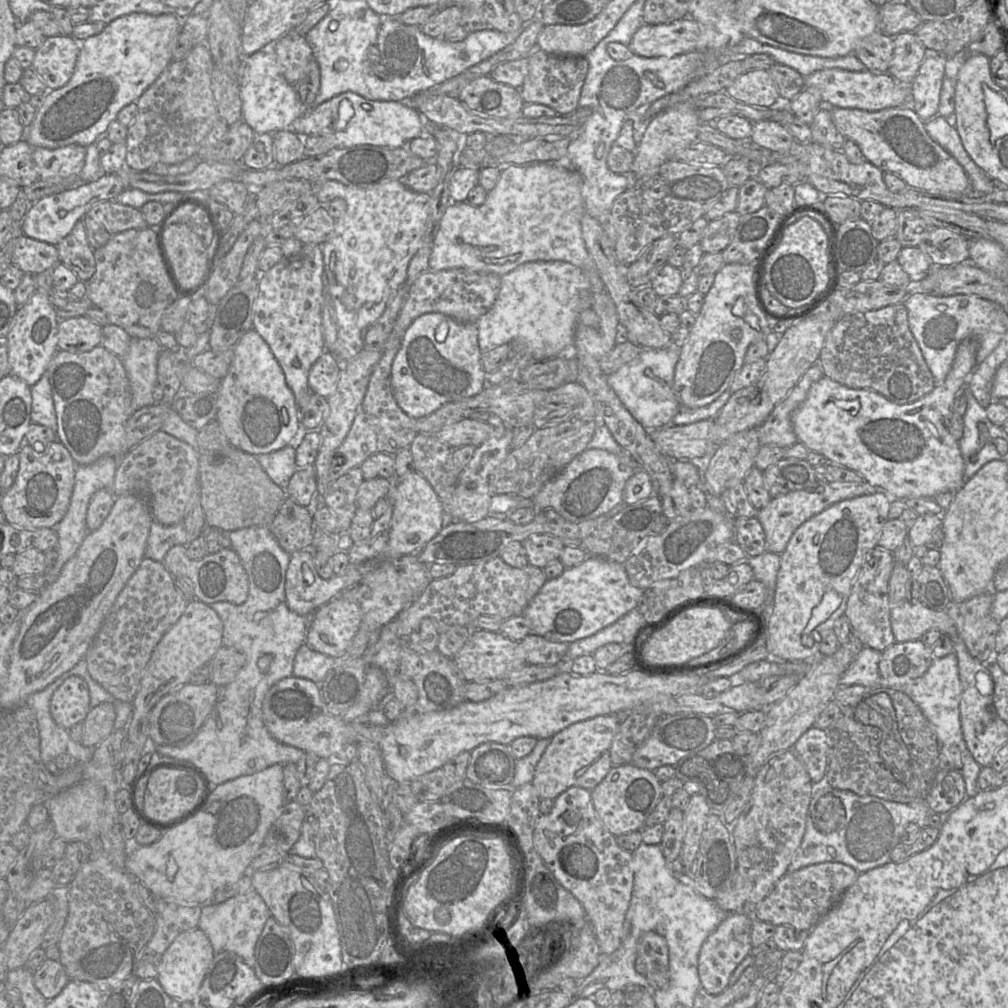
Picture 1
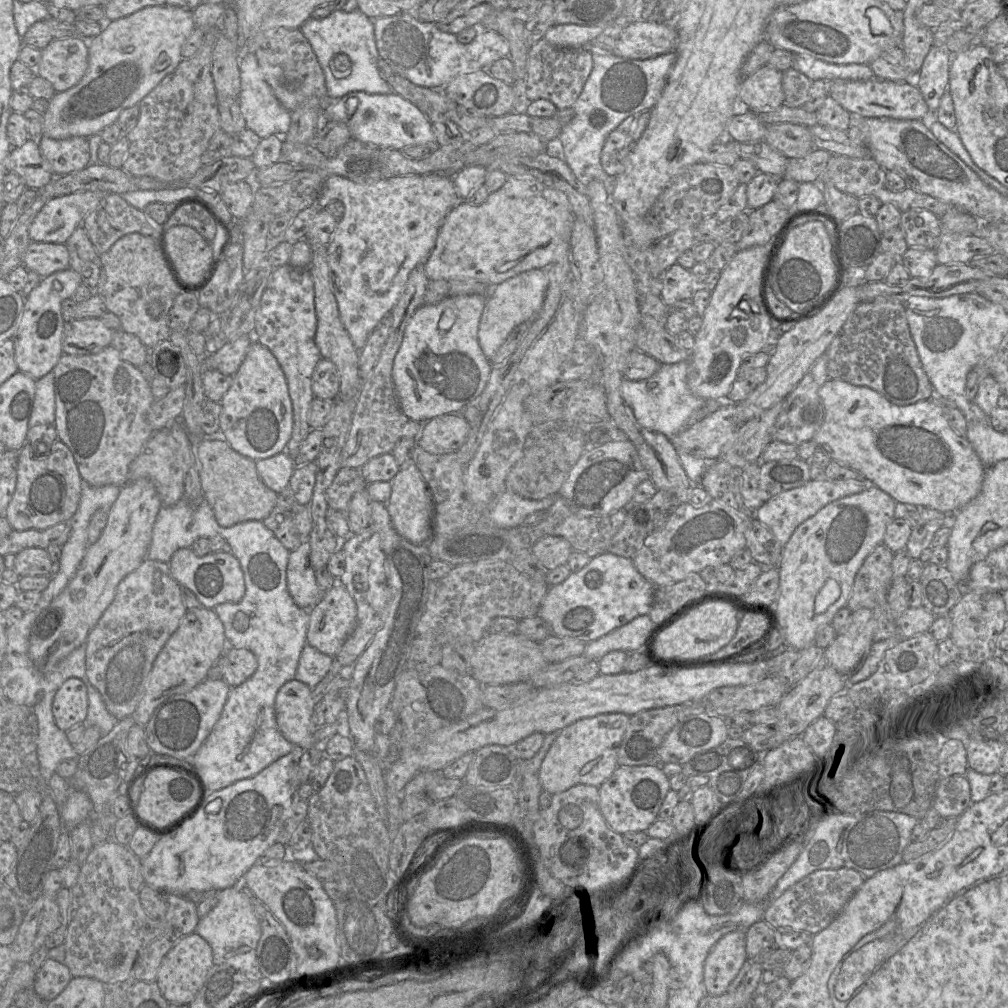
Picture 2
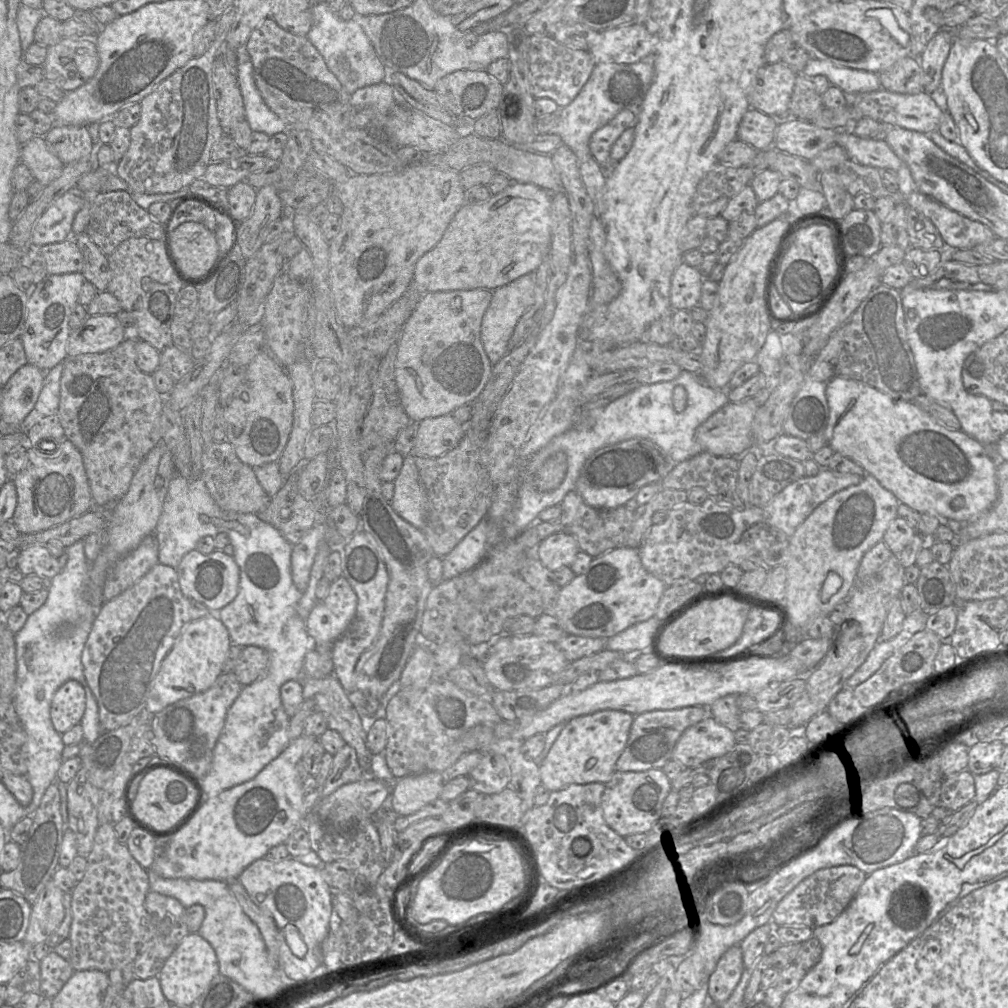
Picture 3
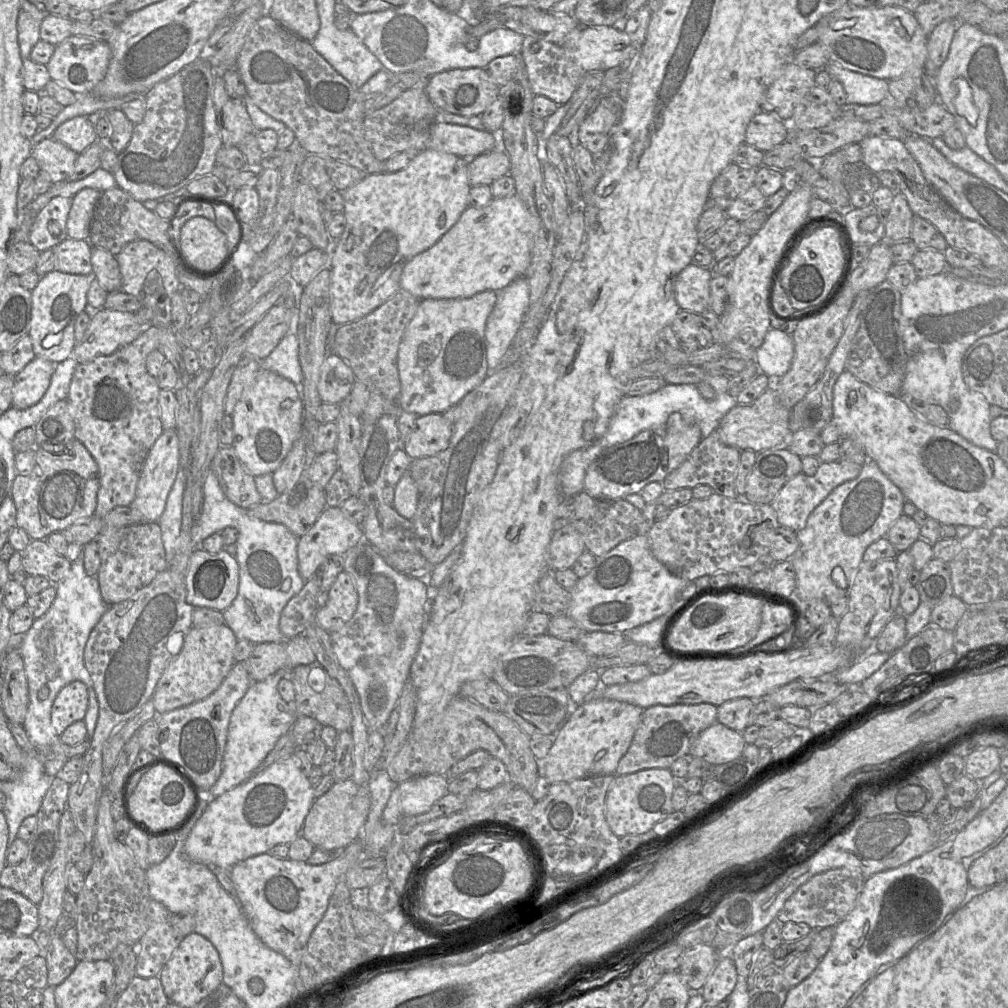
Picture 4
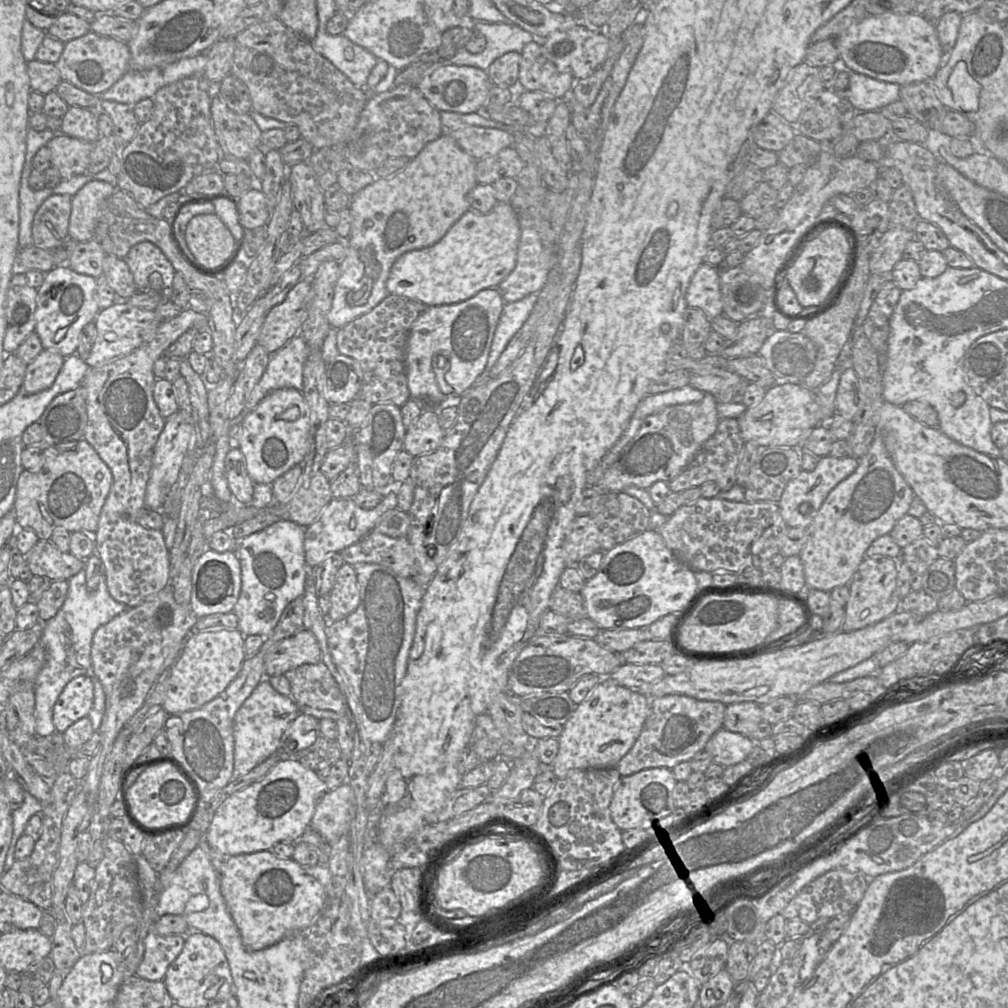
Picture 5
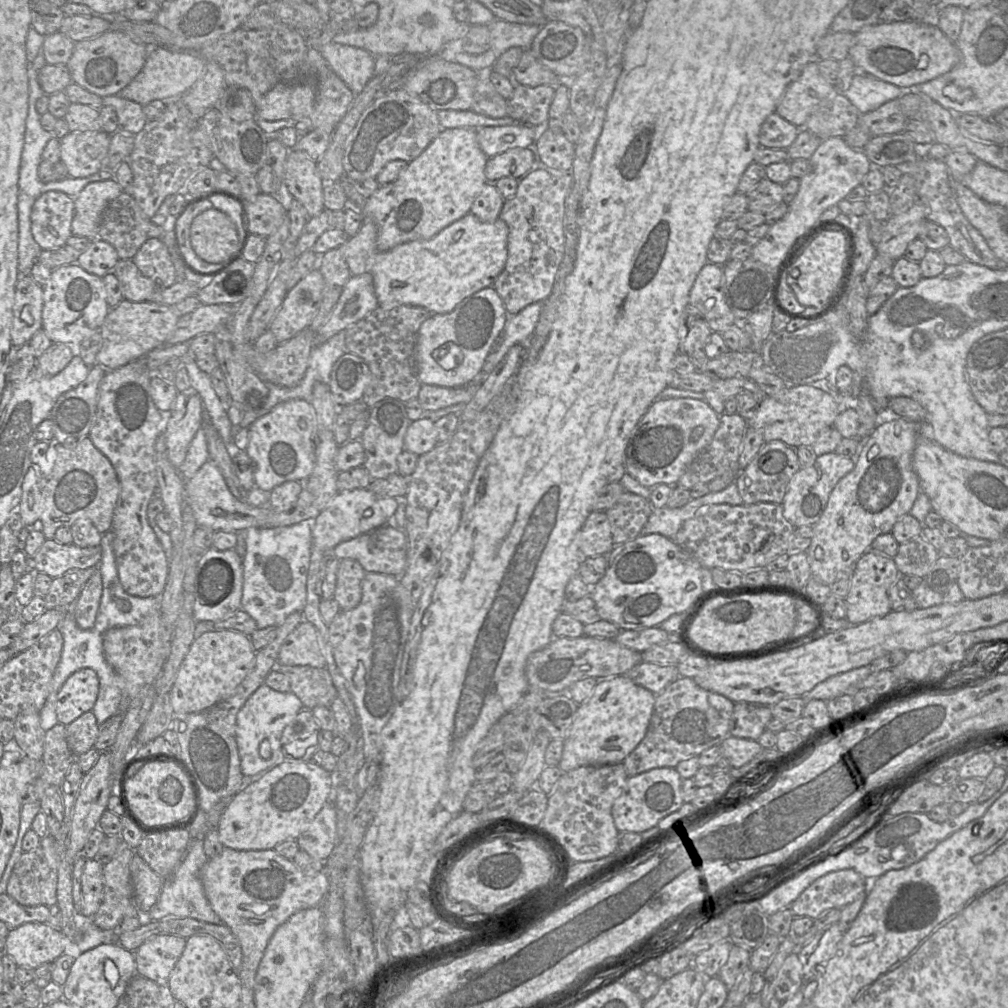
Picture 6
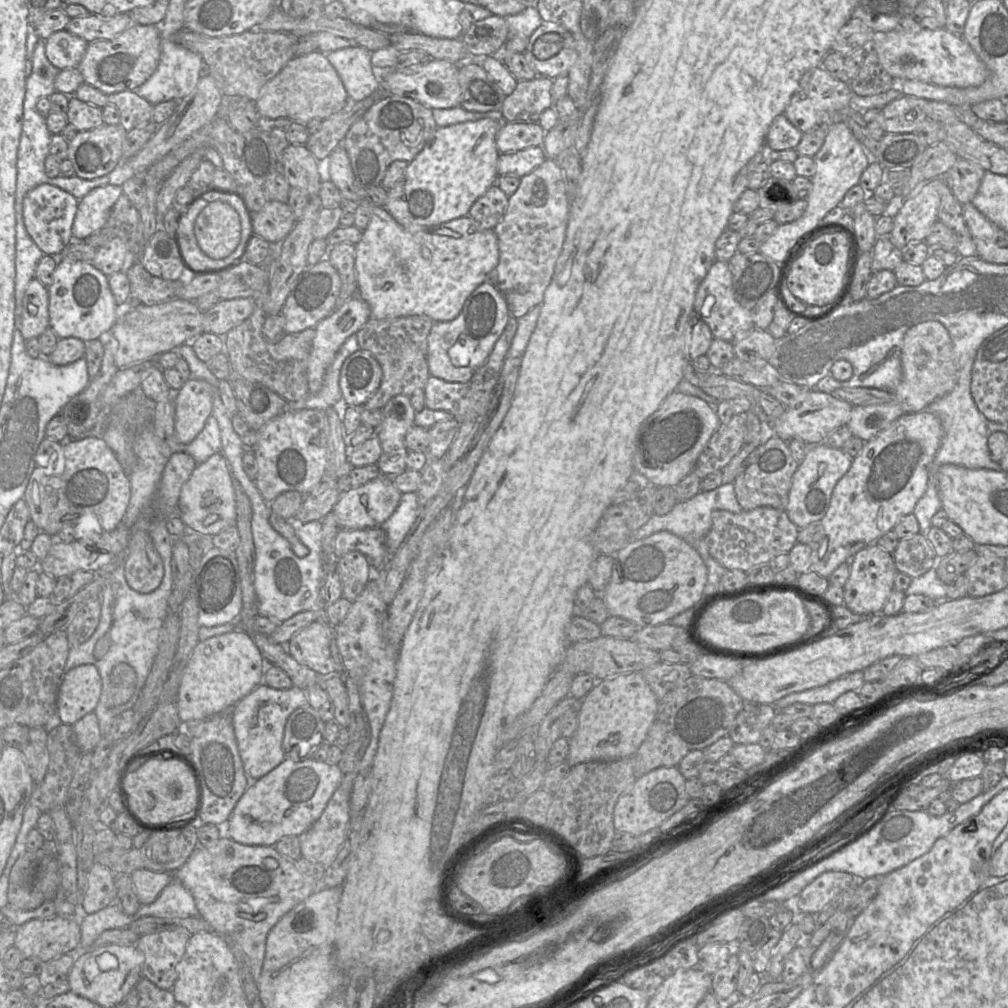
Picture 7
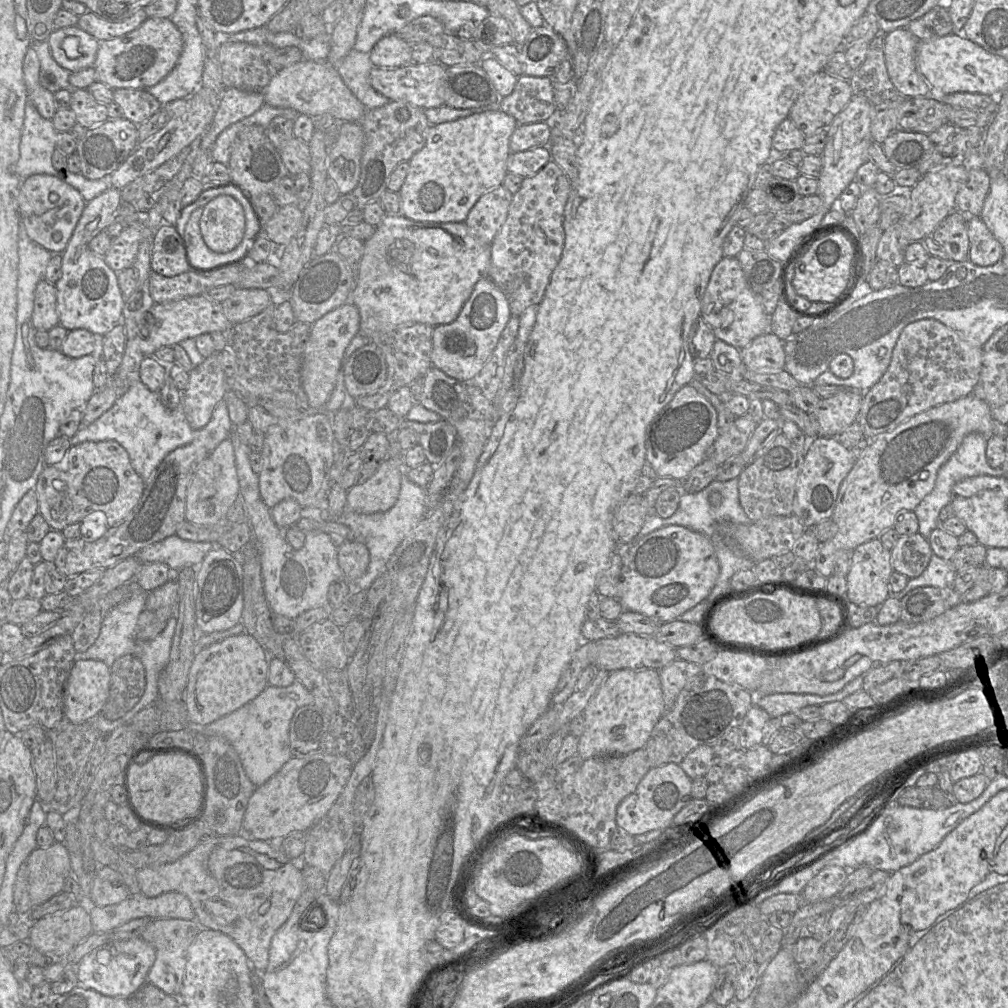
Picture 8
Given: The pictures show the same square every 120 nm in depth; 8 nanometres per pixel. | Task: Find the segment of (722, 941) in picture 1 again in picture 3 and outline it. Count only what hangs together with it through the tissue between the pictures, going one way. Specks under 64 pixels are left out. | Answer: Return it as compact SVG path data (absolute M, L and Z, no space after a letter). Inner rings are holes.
M734 945L720 957L708 979L710 1002L724 1003L737 986L743 971L744 963L741 947Z

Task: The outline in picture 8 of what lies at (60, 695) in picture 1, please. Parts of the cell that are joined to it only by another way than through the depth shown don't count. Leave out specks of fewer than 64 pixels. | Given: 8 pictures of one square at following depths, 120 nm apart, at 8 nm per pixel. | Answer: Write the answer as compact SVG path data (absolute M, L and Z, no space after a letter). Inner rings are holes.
M100 660L75 661L64 688L64 717L71 723L93 721L107 702L111 668Z

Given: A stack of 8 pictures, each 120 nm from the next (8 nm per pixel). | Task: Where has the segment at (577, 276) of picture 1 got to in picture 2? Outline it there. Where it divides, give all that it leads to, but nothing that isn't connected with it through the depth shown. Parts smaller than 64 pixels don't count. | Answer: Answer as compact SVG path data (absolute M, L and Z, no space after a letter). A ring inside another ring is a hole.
M531 269L493 287L485 304L478 330L478 341L484 355L491 360L512 330L526 321L533 321L542 309L548 288L547 269Z

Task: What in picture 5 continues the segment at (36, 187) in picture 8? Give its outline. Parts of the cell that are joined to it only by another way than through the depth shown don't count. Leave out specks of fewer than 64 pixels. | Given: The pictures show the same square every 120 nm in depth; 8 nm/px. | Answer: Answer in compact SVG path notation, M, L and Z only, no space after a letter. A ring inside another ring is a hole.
M55 194L41 204L33 219L33 245L51 250L69 237L72 197Z

